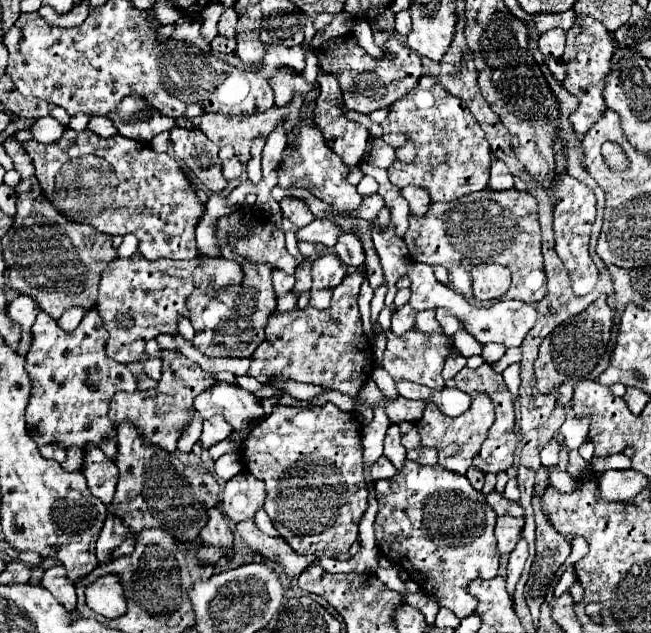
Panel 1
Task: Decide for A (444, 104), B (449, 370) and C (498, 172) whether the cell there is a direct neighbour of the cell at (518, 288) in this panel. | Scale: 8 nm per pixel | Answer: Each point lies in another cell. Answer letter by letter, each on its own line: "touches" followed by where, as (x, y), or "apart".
A: touches (459, 197)
B: apart
C: touches (499, 190)

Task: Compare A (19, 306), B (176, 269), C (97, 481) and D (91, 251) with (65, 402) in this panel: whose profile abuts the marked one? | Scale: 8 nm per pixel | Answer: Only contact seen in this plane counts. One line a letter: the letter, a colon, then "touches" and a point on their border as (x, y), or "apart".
A: touches (31, 333)
B: touches (107, 339)
C: touches (100, 449)
D: touches (48, 314)

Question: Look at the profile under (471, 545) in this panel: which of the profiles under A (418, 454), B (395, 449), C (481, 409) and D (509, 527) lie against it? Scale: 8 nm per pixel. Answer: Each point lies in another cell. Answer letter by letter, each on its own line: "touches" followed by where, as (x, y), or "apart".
A: touches (420, 463)
B: touches (402, 466)
C: touches (450, 470)
D: touches (495, 537)

